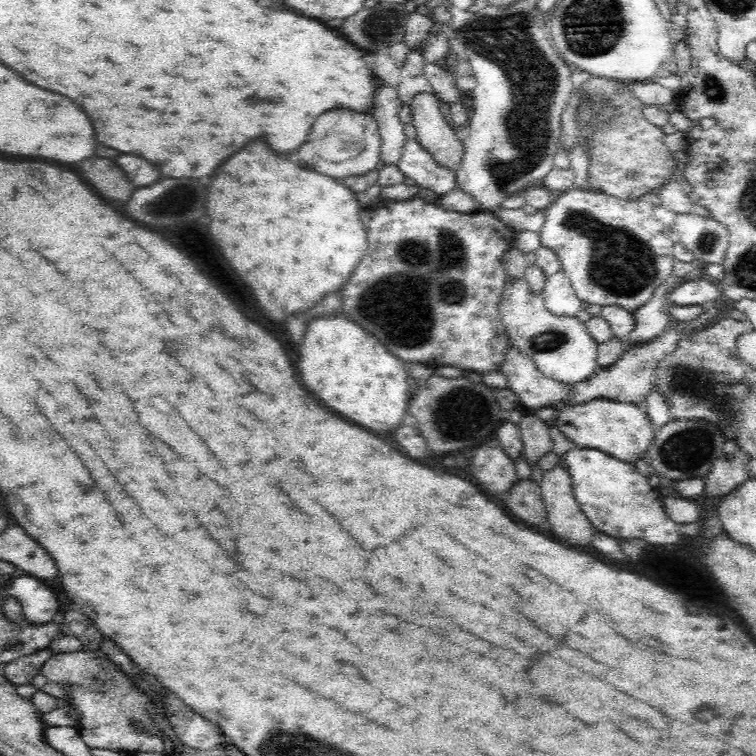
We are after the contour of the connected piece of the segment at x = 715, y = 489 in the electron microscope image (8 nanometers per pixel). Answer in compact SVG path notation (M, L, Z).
M746 455L746 460L740 460L739 456L720 456L714 460L710 472L705 479L705 489L703 494L708 498L720 498L724 494L730 494L750 478L747 462L750 456Z

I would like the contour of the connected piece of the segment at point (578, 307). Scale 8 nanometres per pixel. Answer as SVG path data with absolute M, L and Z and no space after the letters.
M561 270L548 276L541 294L548 311L558 317L576 317L585 307Z

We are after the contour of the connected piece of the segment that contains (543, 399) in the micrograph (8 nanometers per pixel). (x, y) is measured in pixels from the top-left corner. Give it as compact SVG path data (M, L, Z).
M509 345L506 348L501 372L508 379L508 387L526 408L559 408L570 404L568 400L572 391L569 384L544 376L536 367L534 359L516 346Z

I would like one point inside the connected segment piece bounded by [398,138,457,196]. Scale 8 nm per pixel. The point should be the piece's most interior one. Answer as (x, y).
(416, 162)

